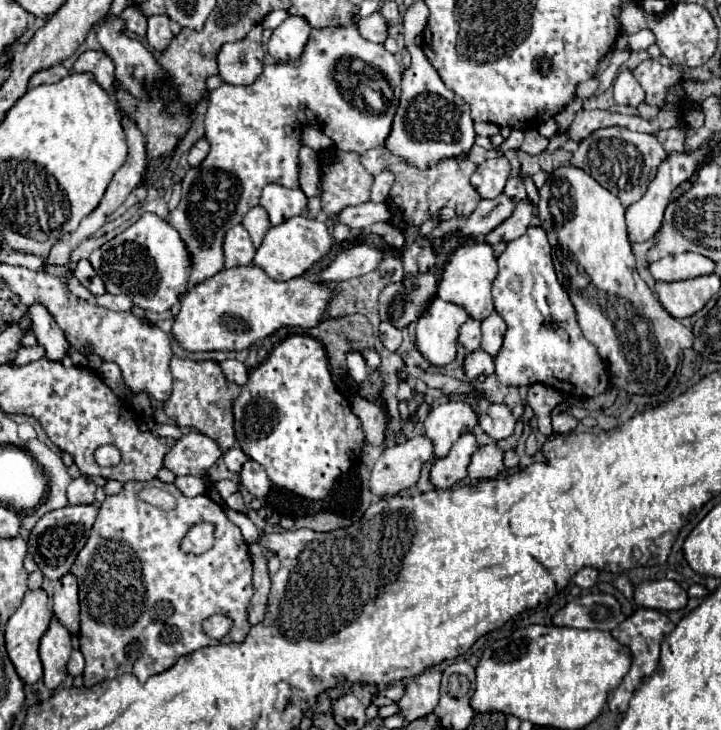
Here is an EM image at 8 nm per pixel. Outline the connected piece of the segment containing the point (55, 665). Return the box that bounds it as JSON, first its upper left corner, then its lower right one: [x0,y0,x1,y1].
[39,618,71,690]

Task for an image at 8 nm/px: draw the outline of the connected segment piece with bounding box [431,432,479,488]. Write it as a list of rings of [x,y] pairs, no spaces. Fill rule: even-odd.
[[[471,432],[463,434],[451,448],[445,458],[433,462],[431,468],[431,484],[435,488],[451,488],[467,476],[467,466],[471,456],[477,452],[479,444]]]

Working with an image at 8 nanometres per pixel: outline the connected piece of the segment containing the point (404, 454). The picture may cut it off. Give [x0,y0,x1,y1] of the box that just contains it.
[371,436,433,498]

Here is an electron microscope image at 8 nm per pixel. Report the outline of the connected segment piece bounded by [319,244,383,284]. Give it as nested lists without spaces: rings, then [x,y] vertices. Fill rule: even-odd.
[[[353,246],[349,250],[343,250],[333,264],[329,264],[321,274],[319,280],[323,284],[337,284],[343,280],[349,280],[353,276],[363,276],[371,270],[375,270],[375,266],[379,264],[379,260],[383,258],[383,250],[379,248],[371,248],[371,246]]]

